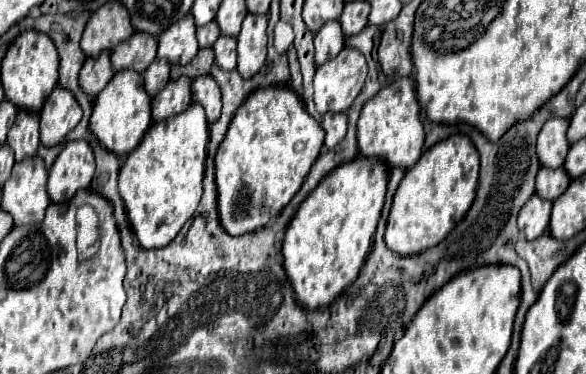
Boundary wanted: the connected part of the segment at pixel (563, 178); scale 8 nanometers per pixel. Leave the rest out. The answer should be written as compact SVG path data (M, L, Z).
M540 167L536 175L536 193L542 193L542 197L554 201L560 197L570 185L570 177L564 167L560 169L550 169L550 167Z

